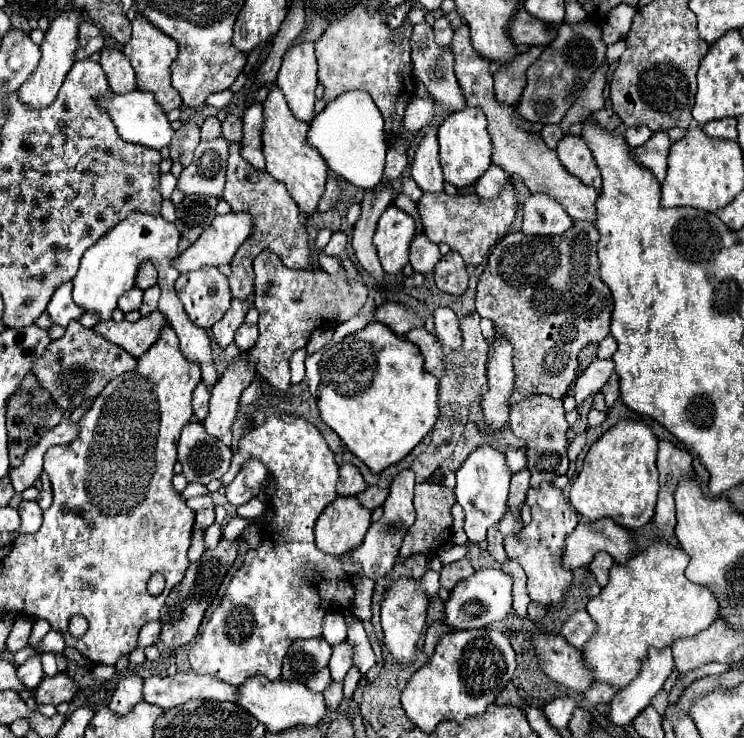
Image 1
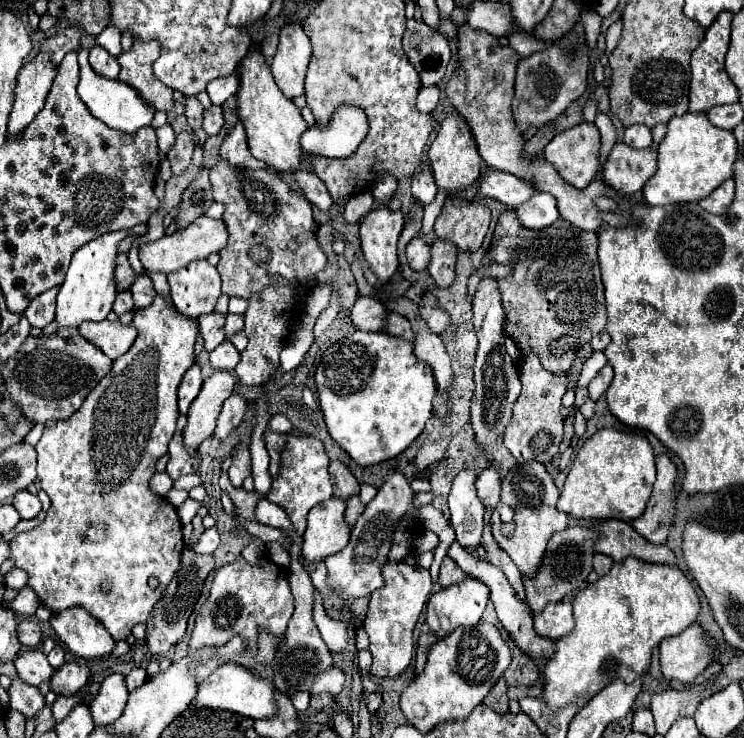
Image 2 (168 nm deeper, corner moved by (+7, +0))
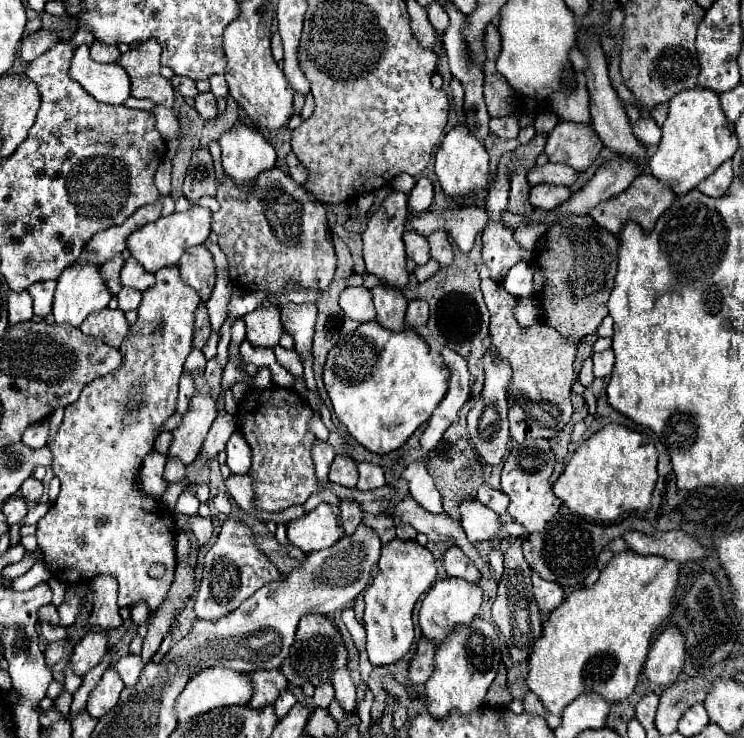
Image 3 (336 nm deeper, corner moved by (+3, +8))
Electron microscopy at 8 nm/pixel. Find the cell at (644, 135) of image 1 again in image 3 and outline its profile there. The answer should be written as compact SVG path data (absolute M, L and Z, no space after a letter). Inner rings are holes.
M649 115L639 117L635 123L631 123L631 129L633 129L633 135L647 147L657 147L661 141L661 129Z

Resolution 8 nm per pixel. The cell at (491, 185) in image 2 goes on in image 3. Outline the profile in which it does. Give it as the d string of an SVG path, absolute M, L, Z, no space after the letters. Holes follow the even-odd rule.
M547 163L543 167L531 167L527 181L529 185L539 185L539 183L553 183L553 185L573 185L579 173L563 163Z

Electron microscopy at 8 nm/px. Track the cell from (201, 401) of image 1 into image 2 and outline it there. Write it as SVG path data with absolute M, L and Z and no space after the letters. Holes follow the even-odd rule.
M195 363L189 367L189 371L185 371L179 389L177 389L177 397L179 397L179 413L185 415L189 405L193 403L193 399L197 397L197 393L201 391L203 385L203 377L201 377L201 367Z

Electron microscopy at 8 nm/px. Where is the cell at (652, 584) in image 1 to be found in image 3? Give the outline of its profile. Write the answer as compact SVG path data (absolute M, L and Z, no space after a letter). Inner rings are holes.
M629 549L629 551L617 553L617 555L611 557L611 561L609 561L607 567L601 571L599 581L597 581L595 585L573 591L573 593L565 599L565 603L563 603L557 611L553 611L553 613L547 617L543 635L541 635L541 639L533 645L533 653L529 655L527 685L529 685L529 689L541 699L541 703L545 705L545 709L551 711L551 713L555 713L555 715L561 715L563 709L565 709L569 703L573 703L573 699L577 699L581 693L591 693L591 689L593 689L595 693L603 695L603 697L609 699L609 701L625 701L625 699L633 693L633 689L635 689L635 685L637 685L637 677L639 677L639 673L643 671L643 663L645 663L647 653L649 653L649 637L663 625L663 621L669 617L669 611L673 611L673 595L677 595L677 579L679 579L679 565L677 565L677 563L673 563L673 561L669 561L669 559L663 559L663 557L655 557L655 555L643 557L643 555L639 555L639 553L635 553L635 551Z

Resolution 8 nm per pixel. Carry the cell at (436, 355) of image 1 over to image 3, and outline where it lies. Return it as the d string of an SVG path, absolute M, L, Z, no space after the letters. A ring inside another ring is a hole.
M375 287L371 289L371 293L373 293L375 311L377 311L377 323L393 331L407 329L405 311L409 301L405 299L405 295L393 287Z

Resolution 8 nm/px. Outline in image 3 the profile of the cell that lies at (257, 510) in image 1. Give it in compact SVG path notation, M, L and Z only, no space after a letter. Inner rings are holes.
M235 431L225 447L225 453L227 453L227 465L233 473L237 475L247 475L249 469L251 469L251 449L245 441L245 437Z

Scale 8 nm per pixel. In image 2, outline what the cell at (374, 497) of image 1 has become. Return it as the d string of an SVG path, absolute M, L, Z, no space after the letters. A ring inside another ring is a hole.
M355 495L355 497L351 497L349 501L345 501L347 503L347 509L345 509L345 521L347 521L347 525L349 527L353 527L355 525L355 521L357 521L357 517L363 513L363 509L365 509L365 505L361 503L361 499Z

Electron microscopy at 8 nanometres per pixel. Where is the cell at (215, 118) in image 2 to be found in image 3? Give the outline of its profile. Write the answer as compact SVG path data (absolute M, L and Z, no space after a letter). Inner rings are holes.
M199 93L195 97L195 109L203 119L211 121L217 117L217 99L211 93Z

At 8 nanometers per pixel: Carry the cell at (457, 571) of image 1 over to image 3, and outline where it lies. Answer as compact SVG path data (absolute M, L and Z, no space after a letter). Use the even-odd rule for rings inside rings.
M449 547L445 551L445 555L443 555L443 569L445 569L447 577L465 579L469 583L477 583L479 577L481 577L479 571L471 565L467 555L459 547Z

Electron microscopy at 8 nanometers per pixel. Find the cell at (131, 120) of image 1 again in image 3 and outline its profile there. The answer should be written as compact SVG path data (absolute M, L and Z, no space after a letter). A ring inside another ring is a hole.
M79 45L75 49L69 75L99 103L123 105L131 97L129 75L125 69L117 63L105 65L93 61L87 45Z

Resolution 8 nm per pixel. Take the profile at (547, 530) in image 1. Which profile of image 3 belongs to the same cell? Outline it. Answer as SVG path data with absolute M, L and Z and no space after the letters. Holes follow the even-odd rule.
M527 439L515 449L511 449L509 457L505 459L503 471L501 471L501 491L509 495L509 515L513 521L525 527L527 535L543 531L549 519L553 519L559 509L561 509L561 499L553 495L553 485L551 485L551 475L555 467L555 455L549 447L547 439Z

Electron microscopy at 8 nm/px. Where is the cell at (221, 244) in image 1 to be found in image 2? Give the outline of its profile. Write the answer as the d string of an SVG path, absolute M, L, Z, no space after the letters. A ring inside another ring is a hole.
M205 215L197 217L191 225L187 225L185 229L179 229L171 235L163 235L161 239L141 245L139 247L139 259L145 267L145 271L157 271L157 273L173 273L181 267L185 267L187 263L195 261L195 259L207 259L211 253L217 253L221 247L225 247L227 243L227 231L225 225L217 219L209 219Z

